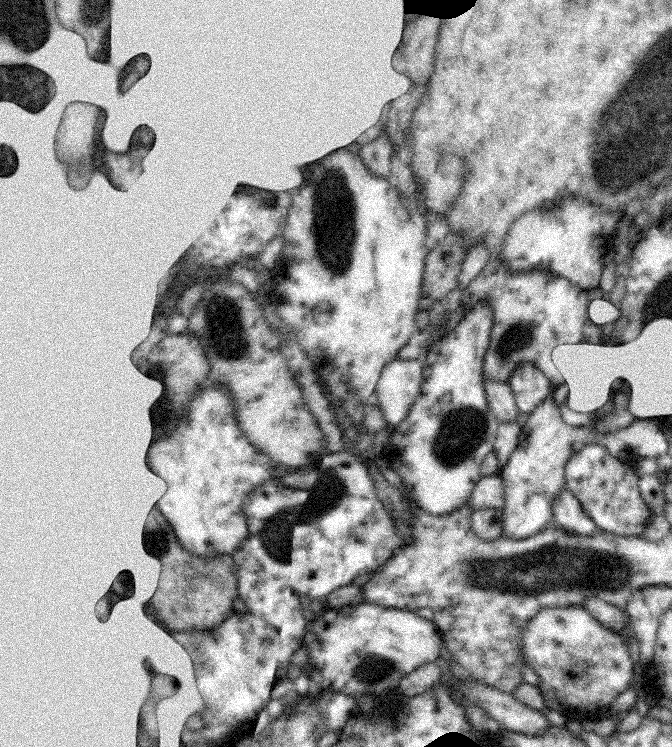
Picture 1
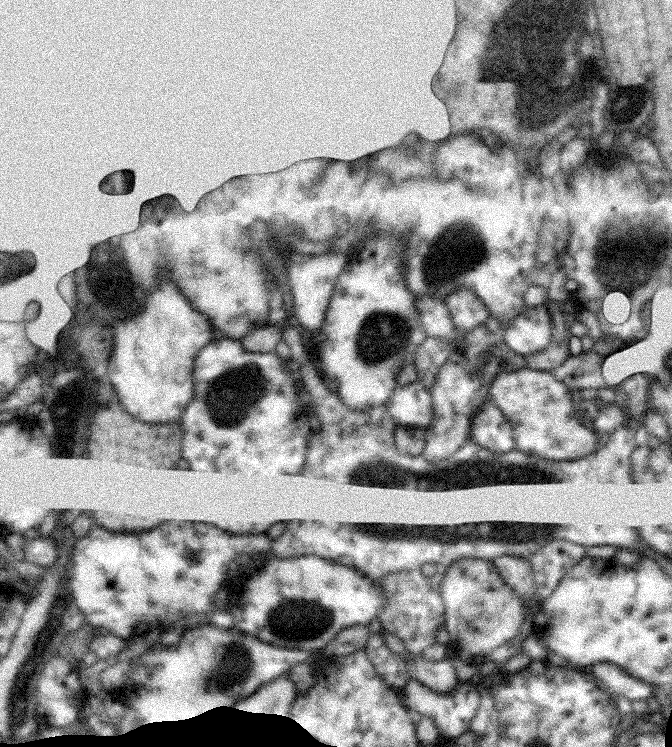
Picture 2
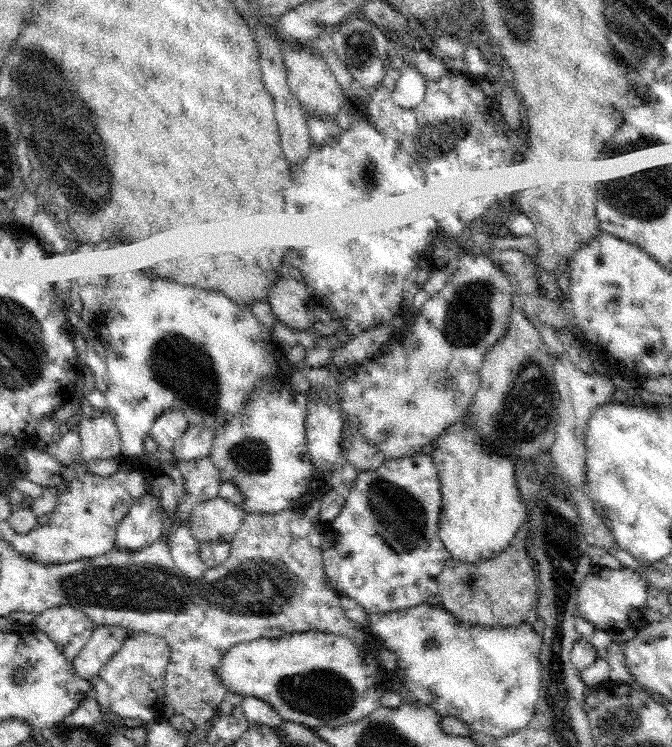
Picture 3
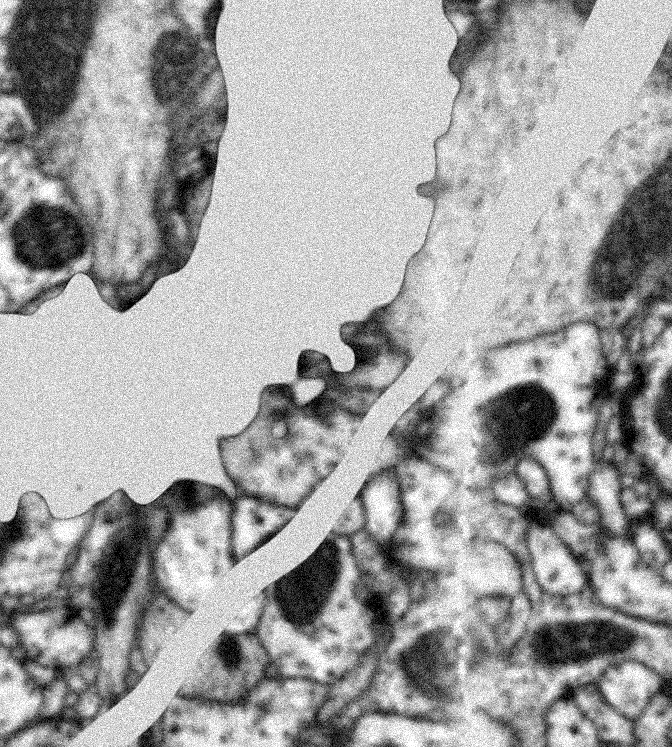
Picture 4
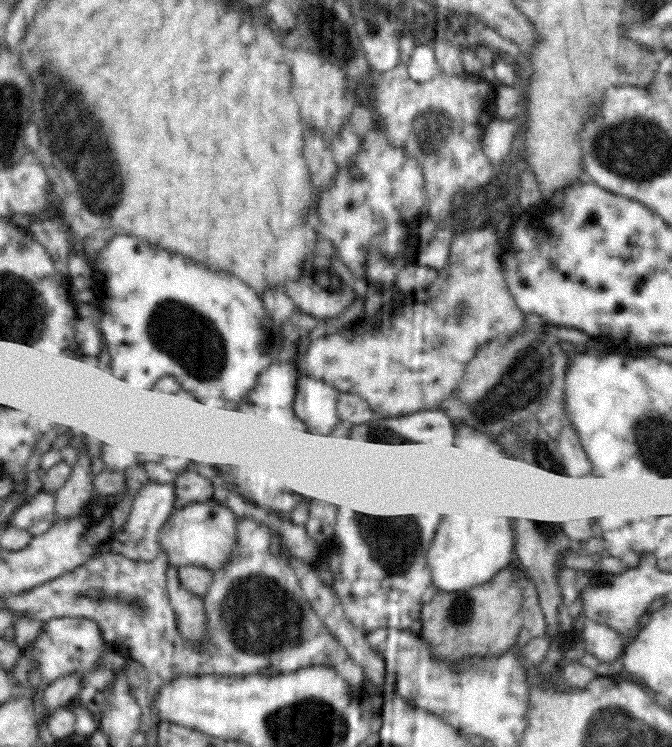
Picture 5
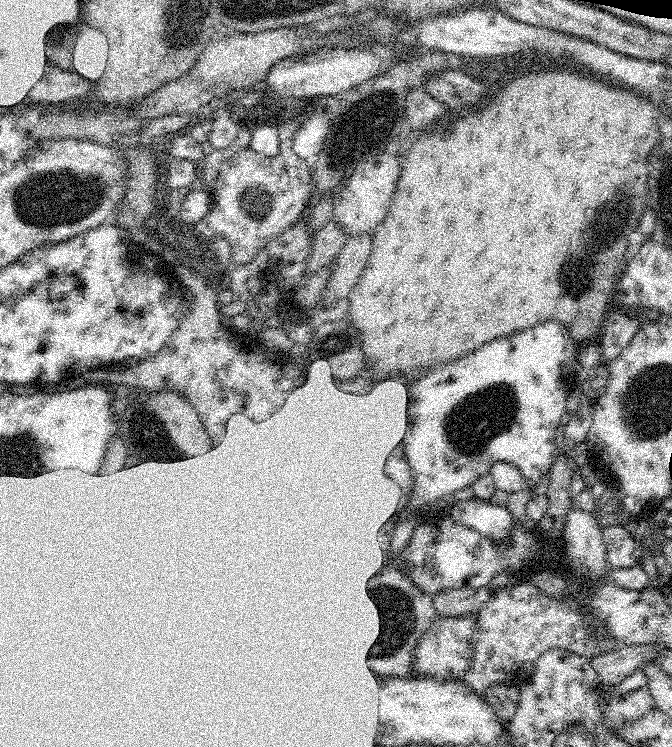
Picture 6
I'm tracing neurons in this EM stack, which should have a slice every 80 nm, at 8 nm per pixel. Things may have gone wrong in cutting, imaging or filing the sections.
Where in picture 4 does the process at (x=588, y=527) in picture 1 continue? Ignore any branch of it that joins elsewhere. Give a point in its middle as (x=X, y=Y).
(x=557, y=573)

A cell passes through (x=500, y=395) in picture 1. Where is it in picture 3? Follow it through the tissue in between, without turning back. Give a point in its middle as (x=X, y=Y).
(x=195, y=442)

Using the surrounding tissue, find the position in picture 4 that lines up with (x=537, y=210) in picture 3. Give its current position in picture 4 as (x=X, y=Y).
(x=143, y=259)

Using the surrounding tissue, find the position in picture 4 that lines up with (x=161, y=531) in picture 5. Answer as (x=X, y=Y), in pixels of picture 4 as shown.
(x=531, y=566)

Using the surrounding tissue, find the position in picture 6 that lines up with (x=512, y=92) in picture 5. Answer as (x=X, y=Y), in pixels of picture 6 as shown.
(x=176, y=157)

